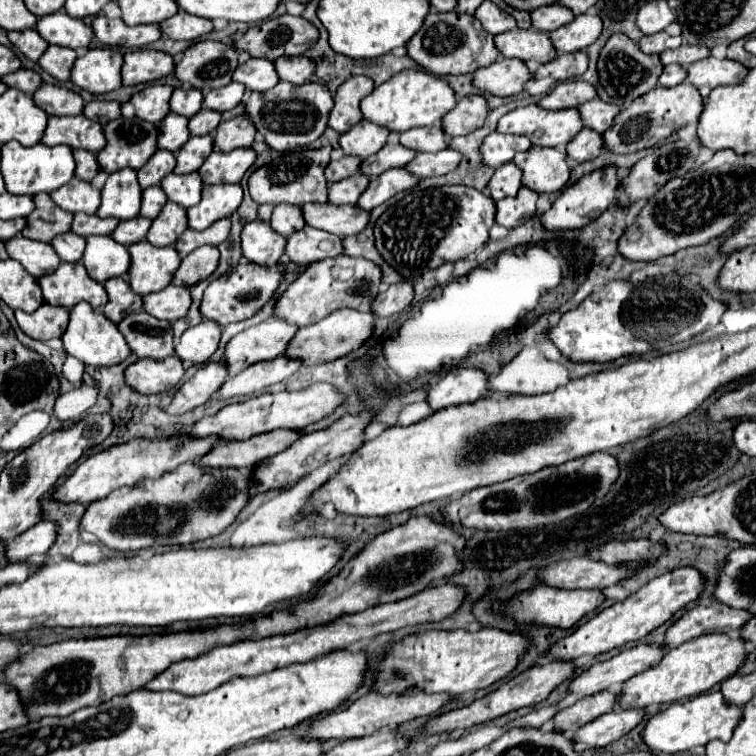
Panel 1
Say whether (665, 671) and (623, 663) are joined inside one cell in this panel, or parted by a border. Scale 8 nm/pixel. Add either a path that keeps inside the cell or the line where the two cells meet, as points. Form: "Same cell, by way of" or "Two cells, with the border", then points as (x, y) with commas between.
Two cells, with the border (620, 693), (623, 685), (631, 677), (658, 665), (658, 662), (661, 662), (661, 659), (665, 656), (666, 650)

